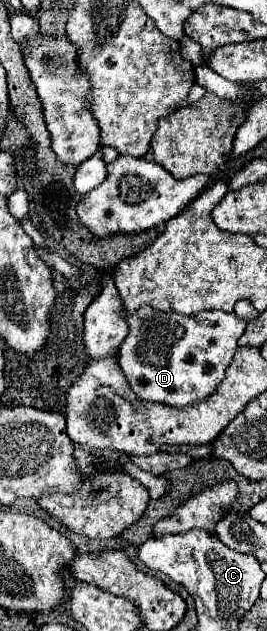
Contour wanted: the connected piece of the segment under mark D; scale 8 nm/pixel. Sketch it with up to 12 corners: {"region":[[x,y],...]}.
{"region":[[124,310],[118,364],[144,402],[214,394],[238,316]]}

